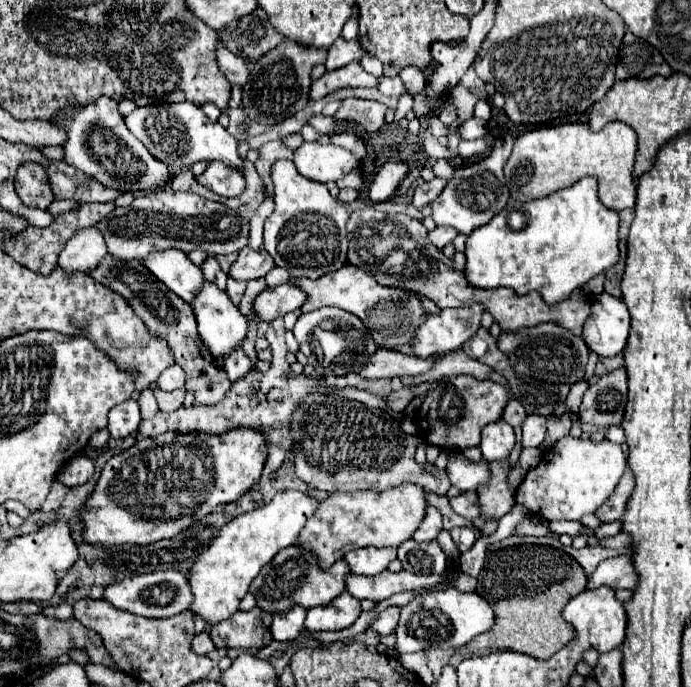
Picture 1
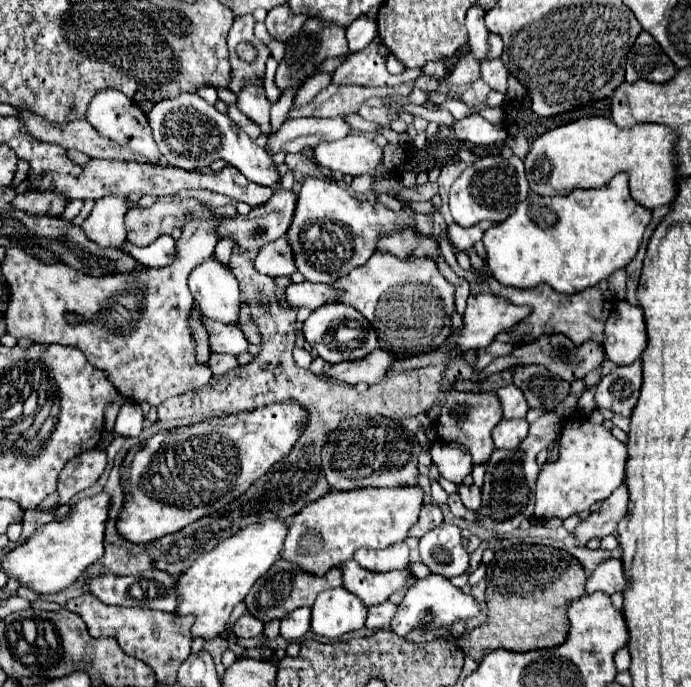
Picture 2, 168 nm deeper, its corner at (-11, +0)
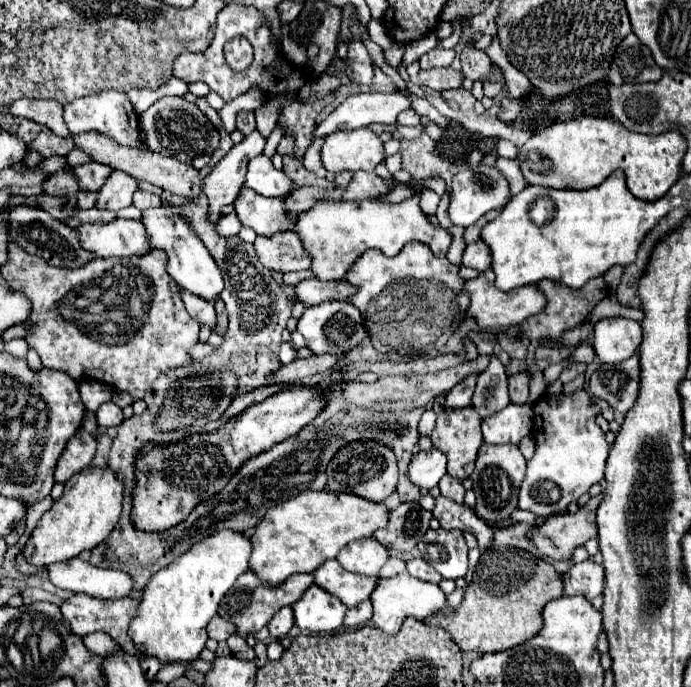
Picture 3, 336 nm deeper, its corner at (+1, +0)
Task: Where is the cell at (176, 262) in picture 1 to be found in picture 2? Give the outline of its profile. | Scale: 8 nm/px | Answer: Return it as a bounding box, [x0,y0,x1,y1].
[124,236,176,268]

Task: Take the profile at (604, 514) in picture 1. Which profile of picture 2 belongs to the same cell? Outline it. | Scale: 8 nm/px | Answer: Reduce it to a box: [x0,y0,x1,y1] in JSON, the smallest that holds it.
[574,482,628,546]

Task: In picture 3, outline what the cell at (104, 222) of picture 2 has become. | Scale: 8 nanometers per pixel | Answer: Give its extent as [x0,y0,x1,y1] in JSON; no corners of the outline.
[96,170,138,212]

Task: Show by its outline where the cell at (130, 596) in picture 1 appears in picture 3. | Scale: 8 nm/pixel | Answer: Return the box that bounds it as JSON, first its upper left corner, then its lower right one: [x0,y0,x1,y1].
[48,558,132,598]

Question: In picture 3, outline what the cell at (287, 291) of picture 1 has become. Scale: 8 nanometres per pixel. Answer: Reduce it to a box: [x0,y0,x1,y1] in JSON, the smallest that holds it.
[296,278,356,306]

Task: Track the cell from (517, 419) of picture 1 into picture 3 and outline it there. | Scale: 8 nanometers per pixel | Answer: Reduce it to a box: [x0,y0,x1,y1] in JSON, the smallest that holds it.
[472,355,510,416]

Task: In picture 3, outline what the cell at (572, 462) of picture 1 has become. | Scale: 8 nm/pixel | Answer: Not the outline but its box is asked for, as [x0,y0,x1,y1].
[518,388,610,516]

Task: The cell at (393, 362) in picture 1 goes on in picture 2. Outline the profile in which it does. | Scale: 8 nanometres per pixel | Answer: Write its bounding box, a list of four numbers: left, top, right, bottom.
[330,350,396,384]

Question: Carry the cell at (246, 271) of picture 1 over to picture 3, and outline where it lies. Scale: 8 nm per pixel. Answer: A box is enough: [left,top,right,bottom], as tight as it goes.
[254,232,312,272]

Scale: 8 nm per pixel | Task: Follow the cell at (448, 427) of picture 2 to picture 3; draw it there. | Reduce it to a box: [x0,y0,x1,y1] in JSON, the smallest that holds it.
[430,406,482,482]

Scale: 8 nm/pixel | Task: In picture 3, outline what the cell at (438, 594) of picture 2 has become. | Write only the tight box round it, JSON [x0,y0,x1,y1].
[370,572,446,634]

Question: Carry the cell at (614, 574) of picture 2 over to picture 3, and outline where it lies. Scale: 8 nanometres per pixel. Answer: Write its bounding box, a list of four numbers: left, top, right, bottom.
[562,560,604,600]

